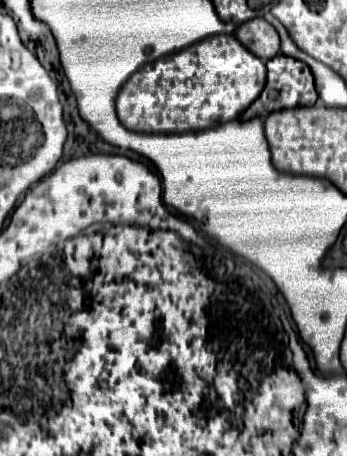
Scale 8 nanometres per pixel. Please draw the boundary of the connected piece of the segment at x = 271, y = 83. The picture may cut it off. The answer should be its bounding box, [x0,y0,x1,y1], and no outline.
[241,54,317,120]

